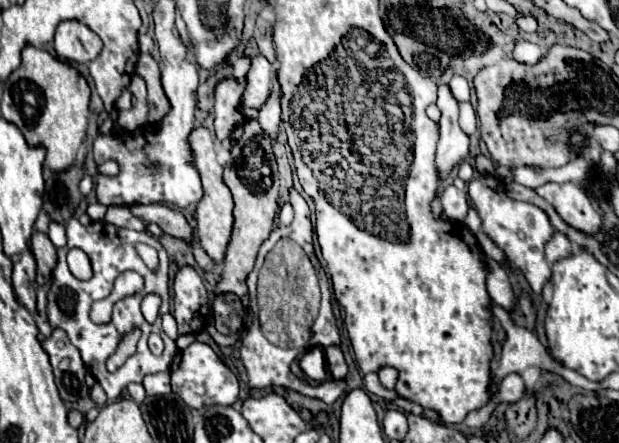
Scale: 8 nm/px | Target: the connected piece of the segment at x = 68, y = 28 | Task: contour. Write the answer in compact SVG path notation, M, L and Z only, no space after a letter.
M62 21L54 35L54 49L60 59L90 63L102 51L102 39L80 21Z

